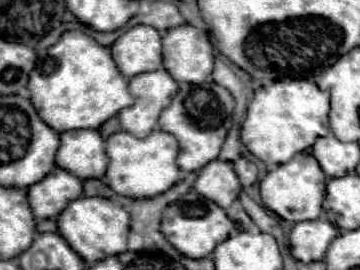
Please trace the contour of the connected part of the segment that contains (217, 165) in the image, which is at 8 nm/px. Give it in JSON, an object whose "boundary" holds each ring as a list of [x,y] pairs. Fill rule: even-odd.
{"boundary":[[[215,159],[199,171],[193,189],[199,195],[215,201],[219,207],[227,209],[241,193],[241,183],[231,161]]]}

